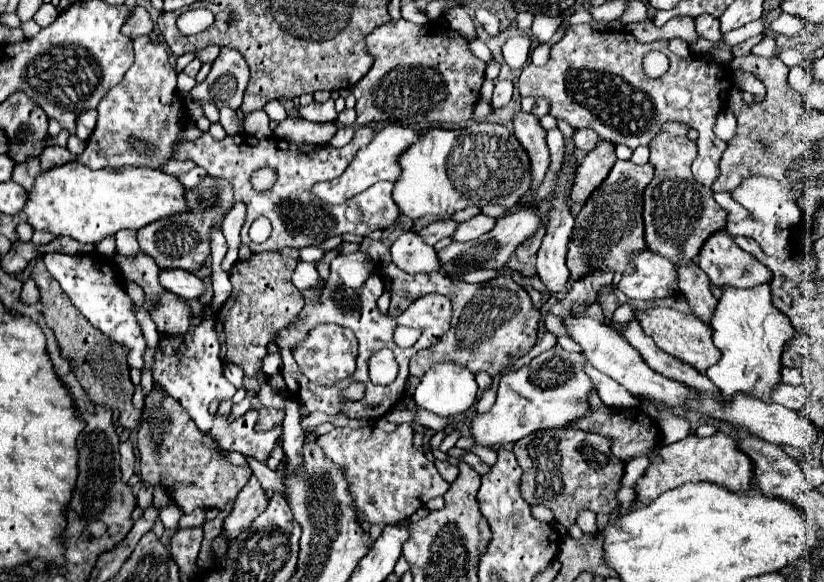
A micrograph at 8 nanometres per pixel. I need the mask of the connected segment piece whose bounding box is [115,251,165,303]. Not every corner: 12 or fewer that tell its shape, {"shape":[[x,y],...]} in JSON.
{"shape":[[145,253],[115,255],[125,281],[139,283],[151,303],[165,291]]}

